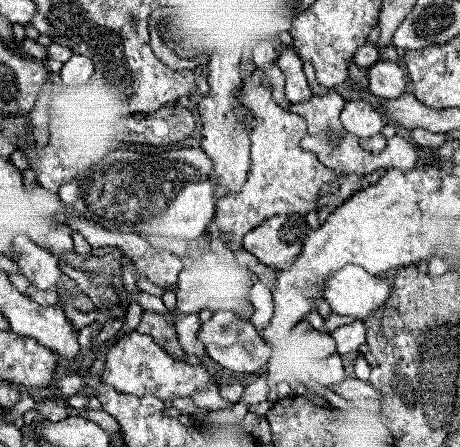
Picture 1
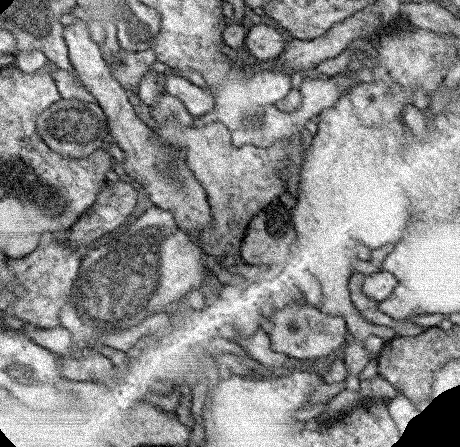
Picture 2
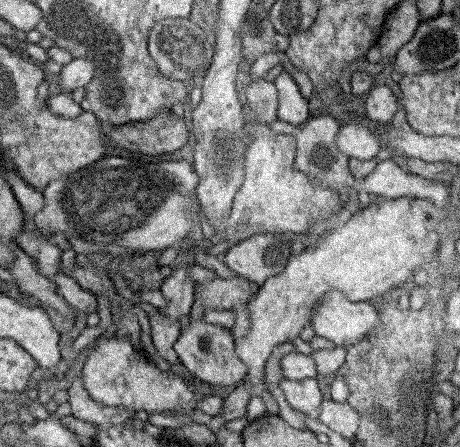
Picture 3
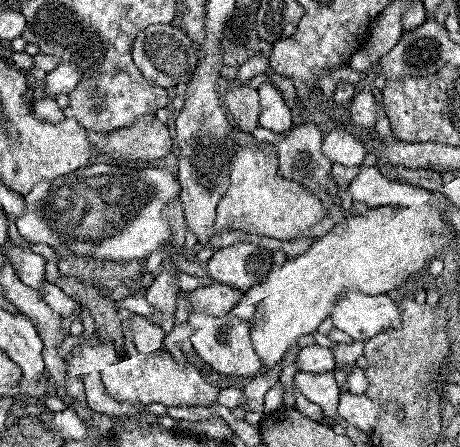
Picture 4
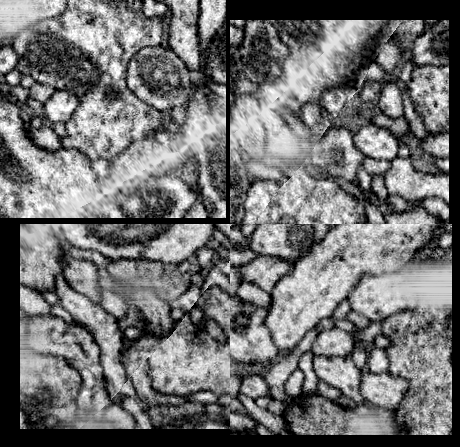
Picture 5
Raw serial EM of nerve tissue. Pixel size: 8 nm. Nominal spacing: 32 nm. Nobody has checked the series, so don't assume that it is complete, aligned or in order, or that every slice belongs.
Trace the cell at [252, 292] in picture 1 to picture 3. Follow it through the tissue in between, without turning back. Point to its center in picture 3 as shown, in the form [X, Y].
[243, 322]

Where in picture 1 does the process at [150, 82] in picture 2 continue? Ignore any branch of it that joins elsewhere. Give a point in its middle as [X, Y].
[264, 55]

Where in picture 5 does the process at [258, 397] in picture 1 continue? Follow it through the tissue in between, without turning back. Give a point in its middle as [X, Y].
[284, 367]

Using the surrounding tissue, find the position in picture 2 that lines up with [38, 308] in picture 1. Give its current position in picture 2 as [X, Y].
[126, 415]

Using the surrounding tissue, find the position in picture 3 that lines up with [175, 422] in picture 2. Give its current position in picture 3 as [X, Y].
[53, 342]

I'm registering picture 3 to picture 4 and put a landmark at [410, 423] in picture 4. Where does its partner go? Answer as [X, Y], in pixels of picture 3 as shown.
[393, 431]

